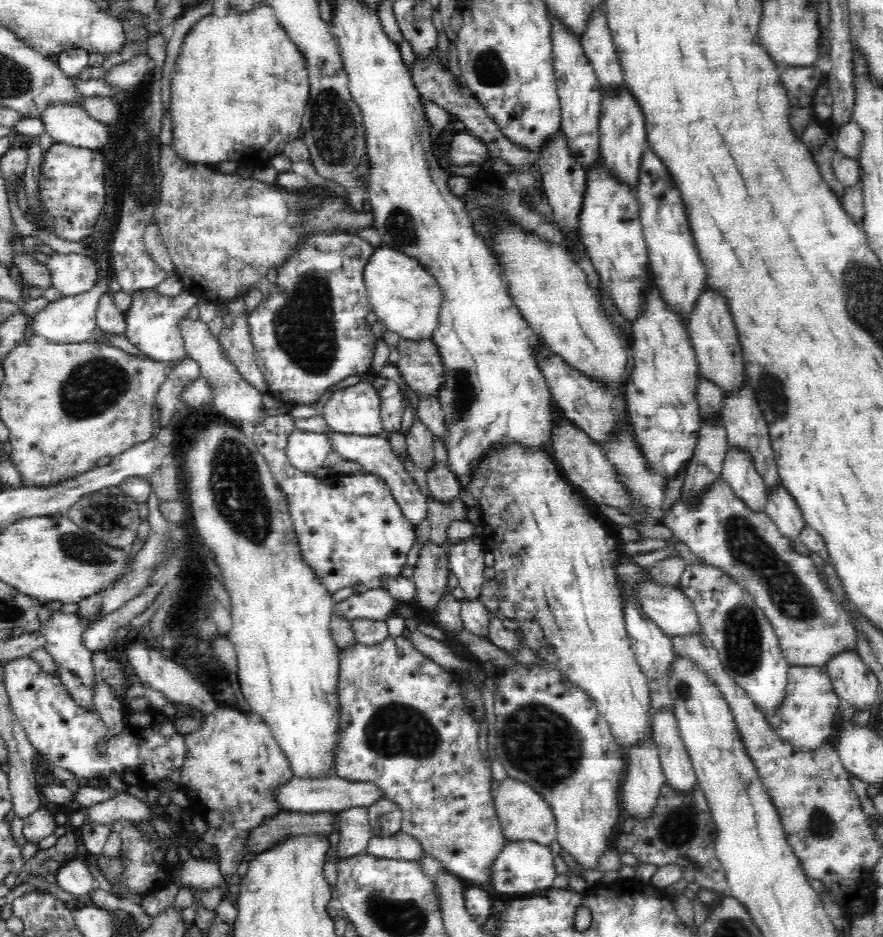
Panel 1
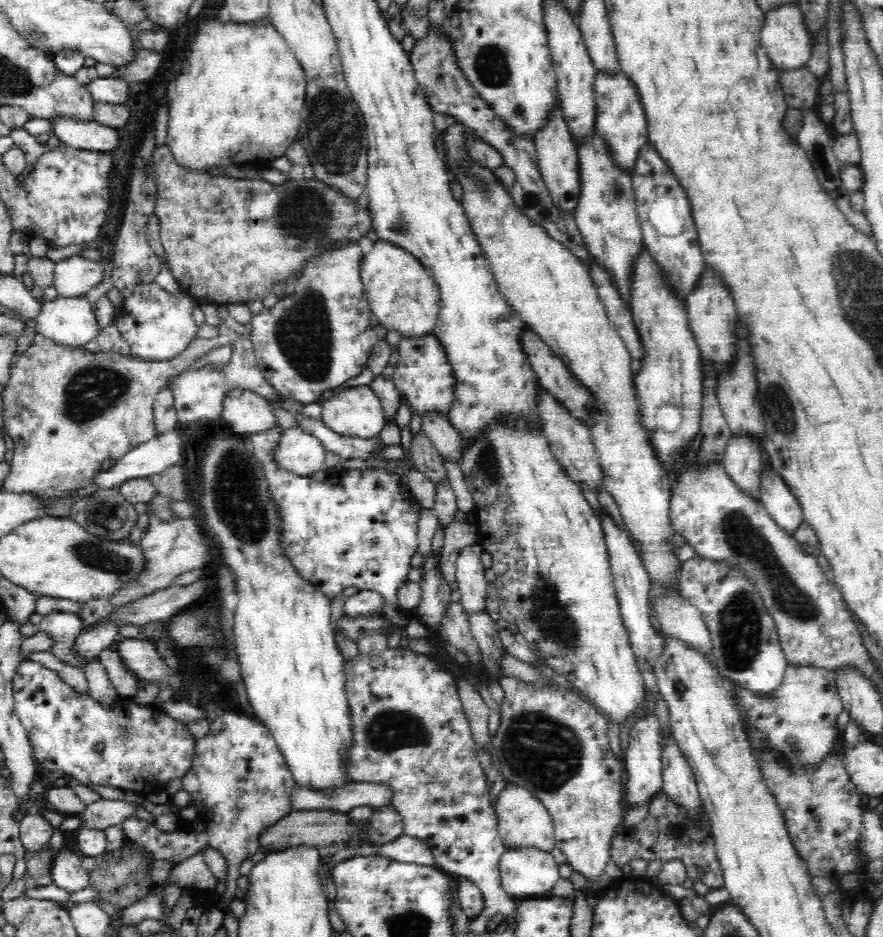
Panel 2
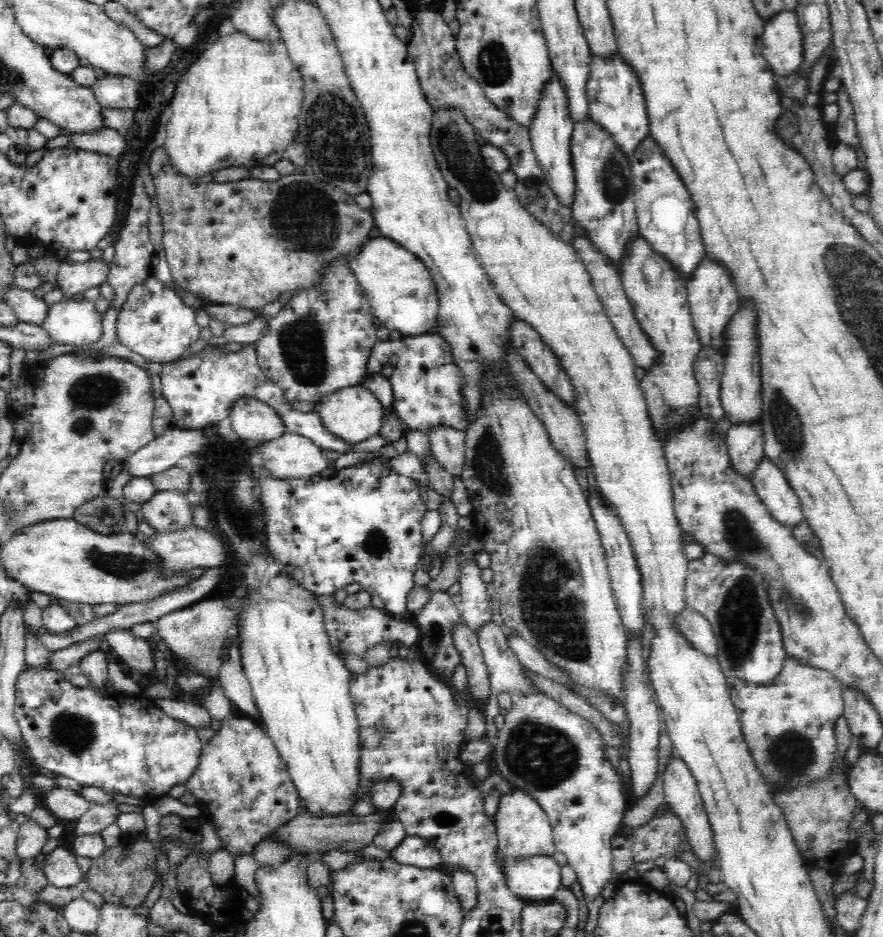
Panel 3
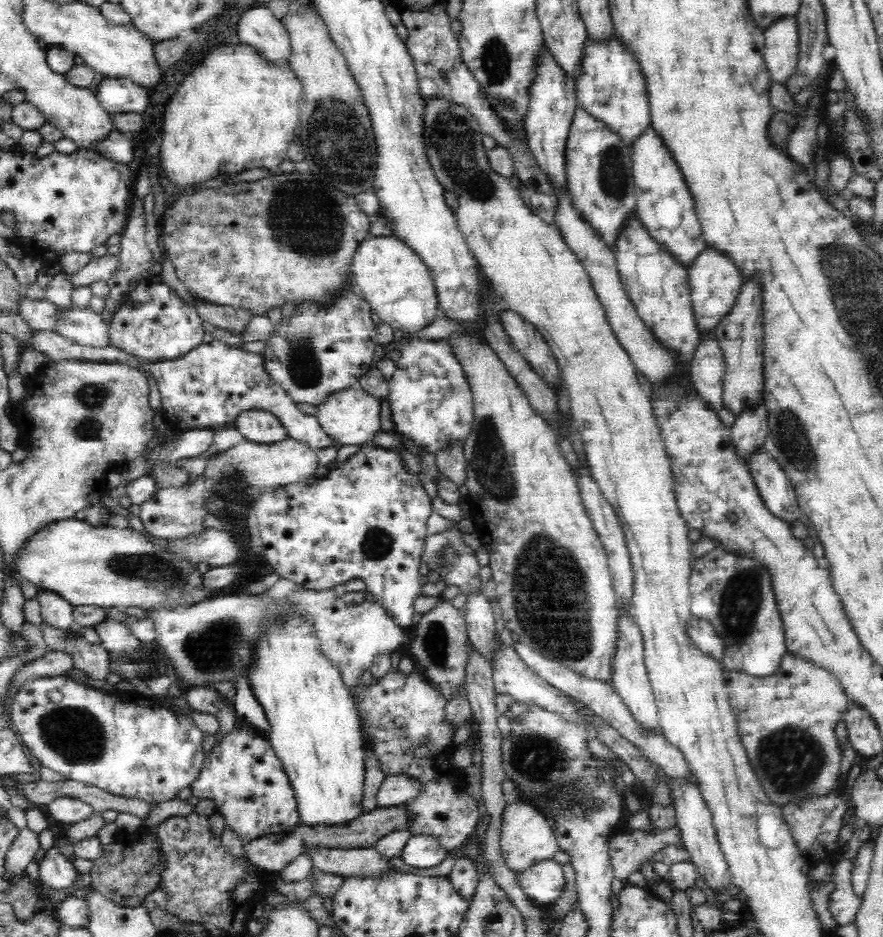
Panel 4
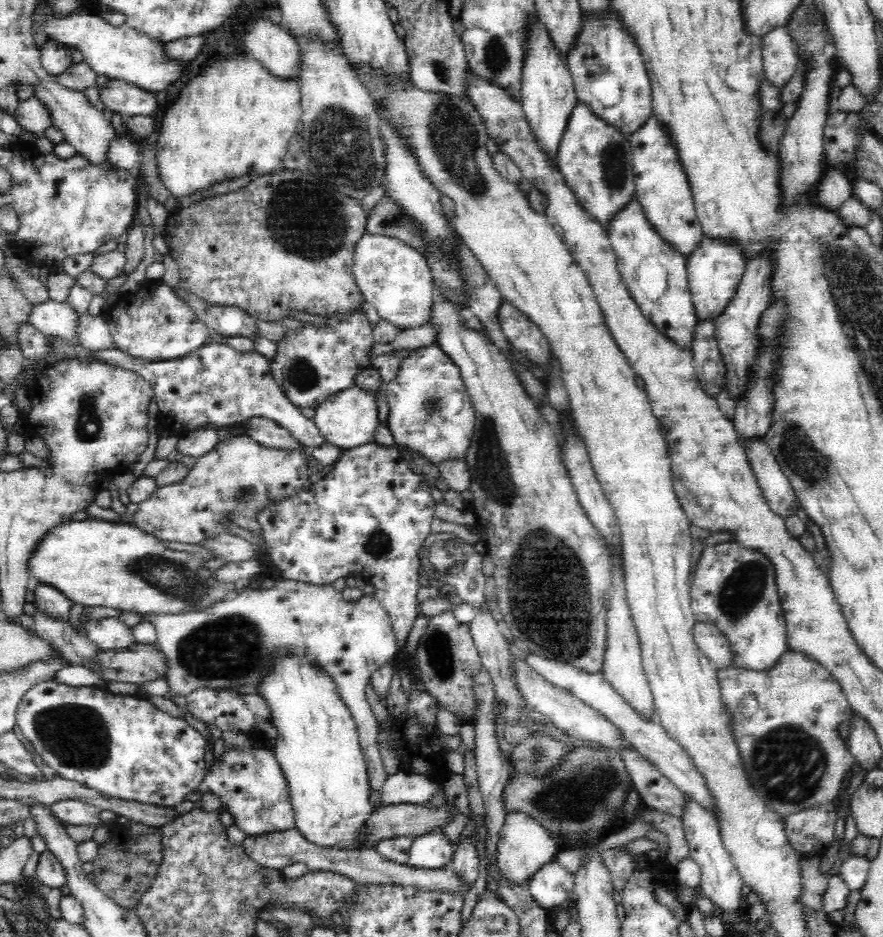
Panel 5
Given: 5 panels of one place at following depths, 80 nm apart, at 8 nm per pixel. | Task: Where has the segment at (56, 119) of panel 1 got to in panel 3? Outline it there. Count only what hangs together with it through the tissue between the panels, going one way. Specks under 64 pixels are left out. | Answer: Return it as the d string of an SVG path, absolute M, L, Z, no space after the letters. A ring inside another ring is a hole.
M106 128L91 133L70 133L72 146L80 150L94 151L120 160L125 155L126 139L124 133Z

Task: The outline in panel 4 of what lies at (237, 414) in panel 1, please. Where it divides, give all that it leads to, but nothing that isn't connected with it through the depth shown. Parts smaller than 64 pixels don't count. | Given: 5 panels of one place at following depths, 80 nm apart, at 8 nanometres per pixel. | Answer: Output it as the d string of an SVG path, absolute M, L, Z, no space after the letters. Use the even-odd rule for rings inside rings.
M260 409L242 412L234 424L244 439L254 443L266 445L267 443L283 442L284 439L289 438L278 418L275 418L270 412Z

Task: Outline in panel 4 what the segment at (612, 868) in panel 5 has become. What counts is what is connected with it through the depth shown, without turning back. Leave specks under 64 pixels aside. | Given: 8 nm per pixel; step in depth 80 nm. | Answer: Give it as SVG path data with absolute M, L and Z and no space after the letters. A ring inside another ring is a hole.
M678 827L644 832L636 829L631 833L616 833L608 841L610 864L613 877L624 887L633 872L652 859L654 852L662 850L666 844L680 845L681 834Z

